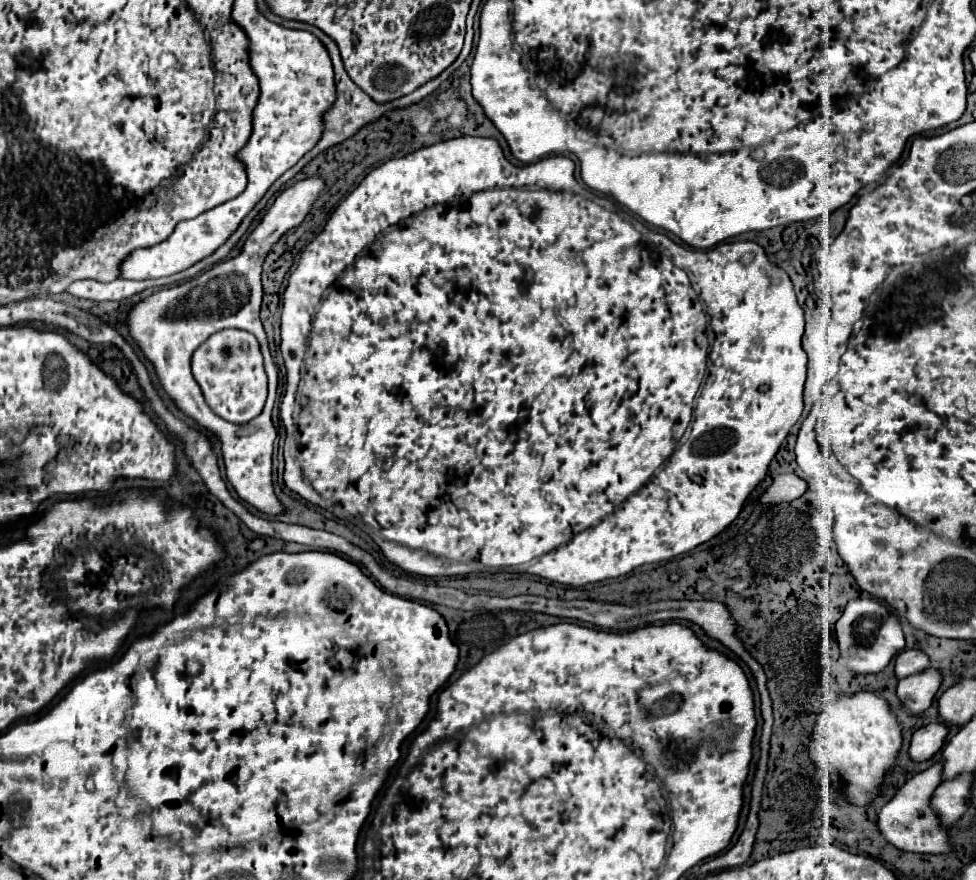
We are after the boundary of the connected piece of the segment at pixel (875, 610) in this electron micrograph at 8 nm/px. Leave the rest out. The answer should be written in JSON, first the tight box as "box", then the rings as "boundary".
{"box":[836,598,904,674],"boundary":[[[870,598],[848,602],[836,624],[836,638],[846,668],[856,674],[876,674],[884,670],[900,650],[904,650],[904,634],[898,616],[886,604]]]}

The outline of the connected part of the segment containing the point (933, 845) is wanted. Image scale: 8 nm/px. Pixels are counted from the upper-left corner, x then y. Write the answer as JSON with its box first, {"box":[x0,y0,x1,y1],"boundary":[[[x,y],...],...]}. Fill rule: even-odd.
{"box":[878,764,950,854],"boundary":[[[934,764],[928,770],[910,778],[896,792],[896,796],[882,806],[880,816],[878,816],[878,830],[880,830],[880,834],[884,836],[886,842],[890,842],[892,846],[896,846],[898,850],[904,850],[904,852],[942,854],[942,852],[950,850],[946,832],[940,828],[940,822],[936,820],[936,814],[928,806],[930,794],[934,792],[934,788],[938,784],[940,784],[940,764]]]}

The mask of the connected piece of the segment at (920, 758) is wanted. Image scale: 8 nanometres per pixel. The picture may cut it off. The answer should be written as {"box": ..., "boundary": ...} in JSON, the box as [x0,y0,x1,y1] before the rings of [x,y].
{"box":[908,722,948,762],"boundary":[[[942,722],[928,724],[912,734],[912,742],[908,748],[908,754],[914,762],[926,762],[930,760],[944,744],[944,738],[948,734],[948,726]]]}

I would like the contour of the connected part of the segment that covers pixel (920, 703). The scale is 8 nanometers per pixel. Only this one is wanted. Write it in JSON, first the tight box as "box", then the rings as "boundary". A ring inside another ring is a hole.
{"box":[896,668,940,714],"boundary":[[[934,668],[918,672],[898,682],[896,696],[904,710],[910,714],[922,714],[934,700],[934,694],[940,686],[940,674]]]}

